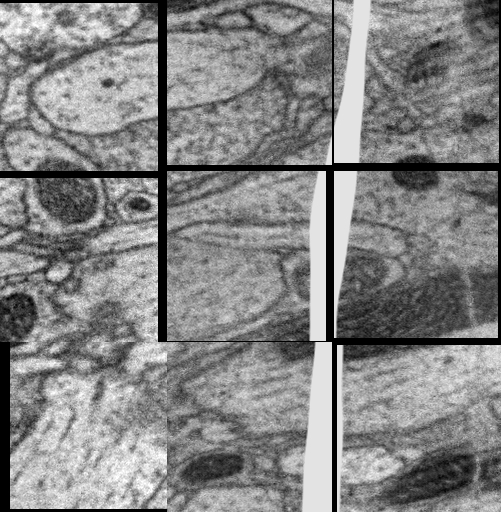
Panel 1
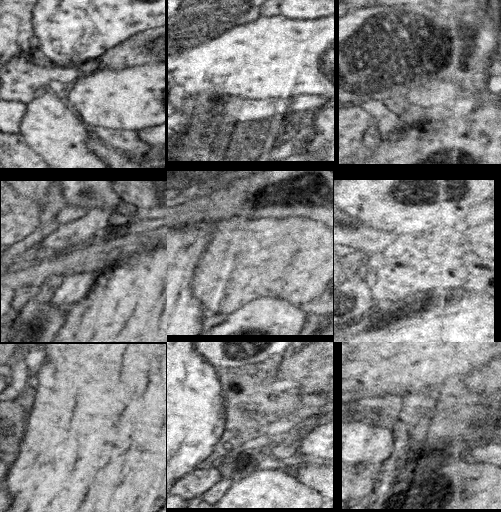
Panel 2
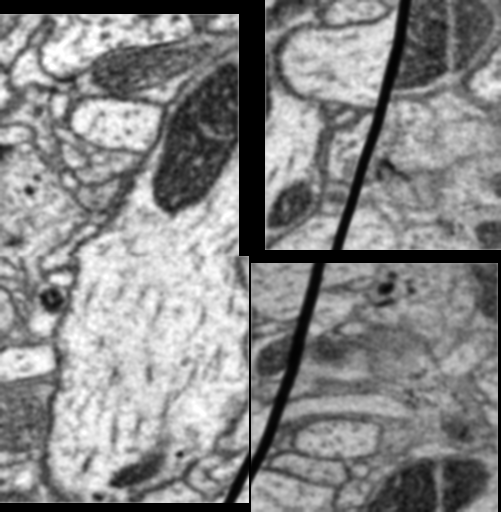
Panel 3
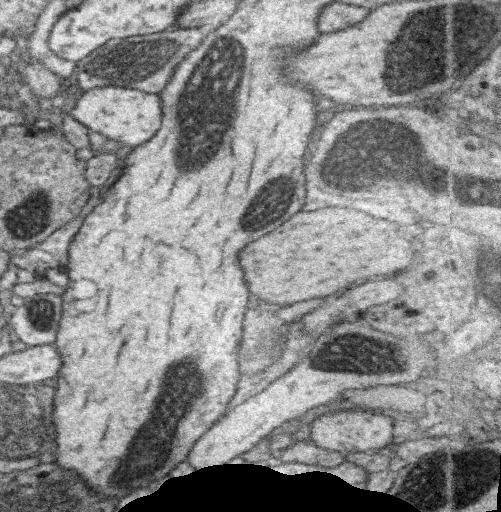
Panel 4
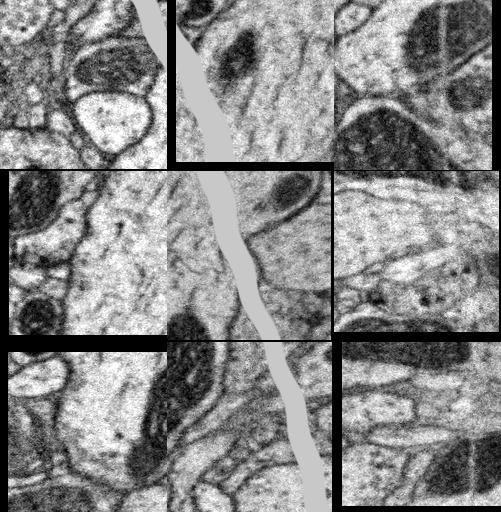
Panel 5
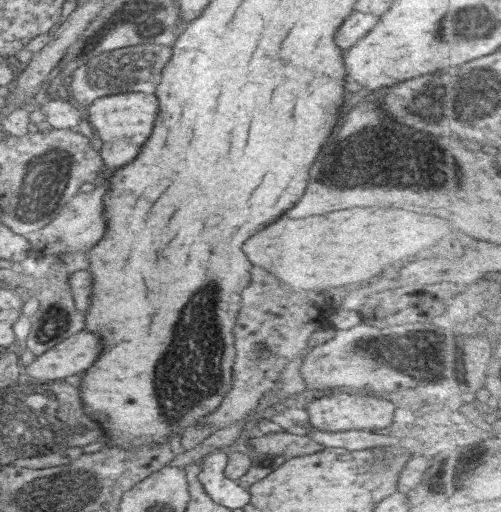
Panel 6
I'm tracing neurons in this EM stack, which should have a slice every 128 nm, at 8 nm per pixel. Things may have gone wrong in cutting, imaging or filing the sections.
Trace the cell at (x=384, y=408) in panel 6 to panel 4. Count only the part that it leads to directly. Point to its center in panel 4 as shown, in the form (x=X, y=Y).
(x=358, y=431)

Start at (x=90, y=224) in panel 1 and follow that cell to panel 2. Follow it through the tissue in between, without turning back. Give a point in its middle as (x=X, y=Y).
(x=59, y=138)

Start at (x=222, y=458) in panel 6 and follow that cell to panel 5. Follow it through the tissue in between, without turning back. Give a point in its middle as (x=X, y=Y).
(x=210, y=500)

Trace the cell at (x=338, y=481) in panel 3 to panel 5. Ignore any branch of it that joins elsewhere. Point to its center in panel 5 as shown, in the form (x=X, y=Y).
(x=282, y=451)

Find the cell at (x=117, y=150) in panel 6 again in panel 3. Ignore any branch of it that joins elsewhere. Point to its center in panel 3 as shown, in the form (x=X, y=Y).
(x=118, y=125)

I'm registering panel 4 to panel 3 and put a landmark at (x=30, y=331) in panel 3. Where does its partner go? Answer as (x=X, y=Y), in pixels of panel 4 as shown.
(x=21, y=336)

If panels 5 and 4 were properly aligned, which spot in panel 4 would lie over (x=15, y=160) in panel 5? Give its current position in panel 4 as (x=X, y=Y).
(x=25, y=159)

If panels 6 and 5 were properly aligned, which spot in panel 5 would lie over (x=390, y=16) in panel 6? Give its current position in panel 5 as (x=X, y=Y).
(x=388, y=12)

